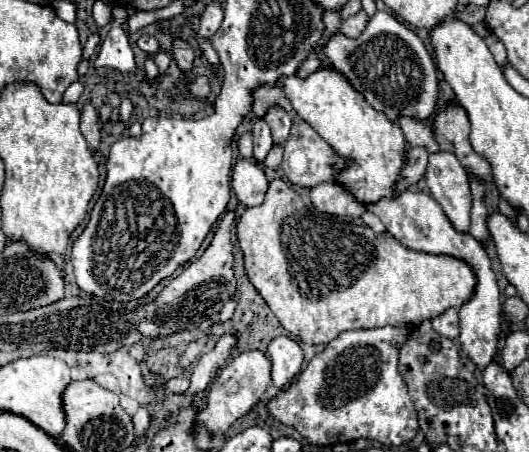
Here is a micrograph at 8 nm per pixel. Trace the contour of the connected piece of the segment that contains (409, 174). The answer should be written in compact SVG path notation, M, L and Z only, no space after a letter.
M407 148L405 152L405 166L401 168L401 178L397 180L397 186L393 186L393 190L403 192L411 186L415 186L427 168L427 150L425 148Z

